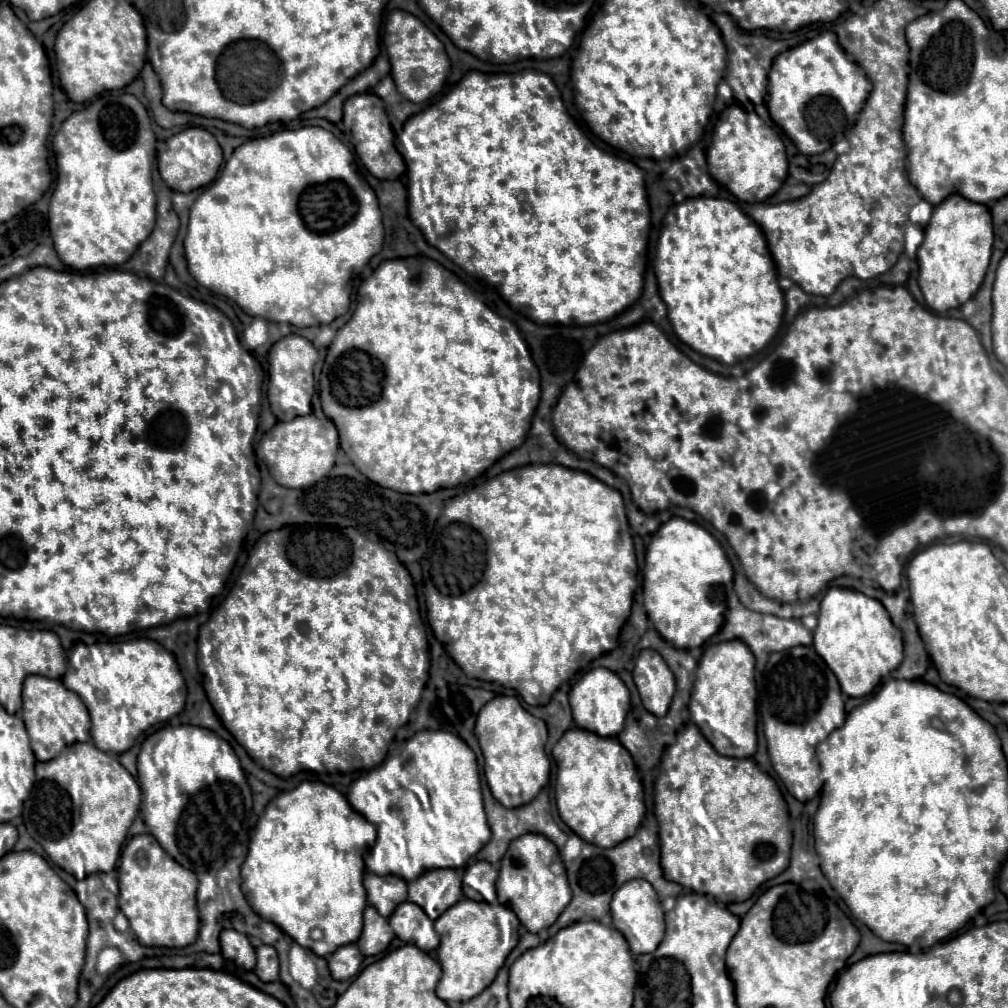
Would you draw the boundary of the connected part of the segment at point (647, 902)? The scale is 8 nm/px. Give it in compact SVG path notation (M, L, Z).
M629 880L613 894L611 918L613 918L613 926L625 936L625 940L629 942L629 948L635 956L649 954L663 940L665 912L661 908L657 892L653 890L653 886L647 880Z

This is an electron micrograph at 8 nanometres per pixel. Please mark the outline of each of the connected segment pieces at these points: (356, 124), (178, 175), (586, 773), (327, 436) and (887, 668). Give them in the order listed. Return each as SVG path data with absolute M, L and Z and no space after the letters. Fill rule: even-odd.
M355 94L343 106L343 132L353 144L361 164L379 180L397 180L405 172L405 162L395 148L395 133L383 108L383 100L375 94Z
M185 128L179 134L165 140L163 150L158 153L157 166L161 178L171 190L191 192L211 184L219 174L221 162L223 162L223 152L211 132L207 132L205 128Z
M571 728L553 746L552 757L557 762L555 800L557 800L559 816L577 836L581 836L589 844L607 848L607 846L617 846L619 842L631 838L637 832L645 815L643 786L631 754L621 746L617 738L599 738L597 734L587 734L587 730Z
M313 414L297 416L291 422L277 422L259 442L257 456L267 464L277 484L285 488L307 488L329 474L339 450L337 428L331 420L319 420Z
M837 586L829 588L821 600L813 646L839 678L841 690L853 698L869 696L889 672L899 668L903 660L901 630L893 626L883 604L857 590Z

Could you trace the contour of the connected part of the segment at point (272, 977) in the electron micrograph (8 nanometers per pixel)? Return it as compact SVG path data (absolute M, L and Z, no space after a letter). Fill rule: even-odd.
M261 944L257 948L257 966L255 966L255 974L263 980L263 982L275 982L279 978L279 958L277 958L277 950L273 946Z

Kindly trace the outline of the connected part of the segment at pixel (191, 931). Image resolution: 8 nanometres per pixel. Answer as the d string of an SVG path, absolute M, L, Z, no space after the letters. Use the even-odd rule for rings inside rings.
M151 834L133 836L121 852L123 864L117 868L119 908L127 916L131 930L143 946L185 948L195 942L199 930L199 910L195 902L197 876L179 866Z

